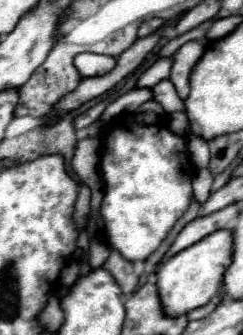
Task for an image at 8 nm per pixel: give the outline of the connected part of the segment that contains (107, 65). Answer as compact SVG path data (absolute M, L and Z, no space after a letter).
M80 53L74 59L74 63L82 77L96 77L96 75L108 73L116 65L116 57L98 55L98 53Z

